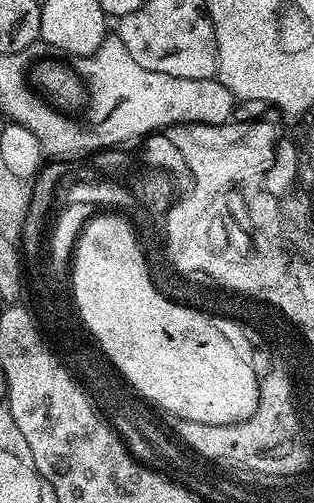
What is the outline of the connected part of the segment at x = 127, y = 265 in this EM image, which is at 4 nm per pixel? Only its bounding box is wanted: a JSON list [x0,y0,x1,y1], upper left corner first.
[76,218,258,422]

